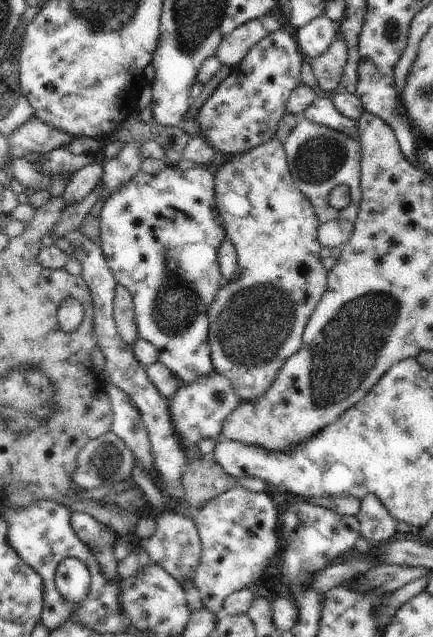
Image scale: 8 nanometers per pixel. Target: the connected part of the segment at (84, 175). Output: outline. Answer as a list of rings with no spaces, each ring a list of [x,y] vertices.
[[[89,164],[72,175],[62,195],[67,207],[82,202],[96,188],[101,182],[103,166],[104,164]]]

